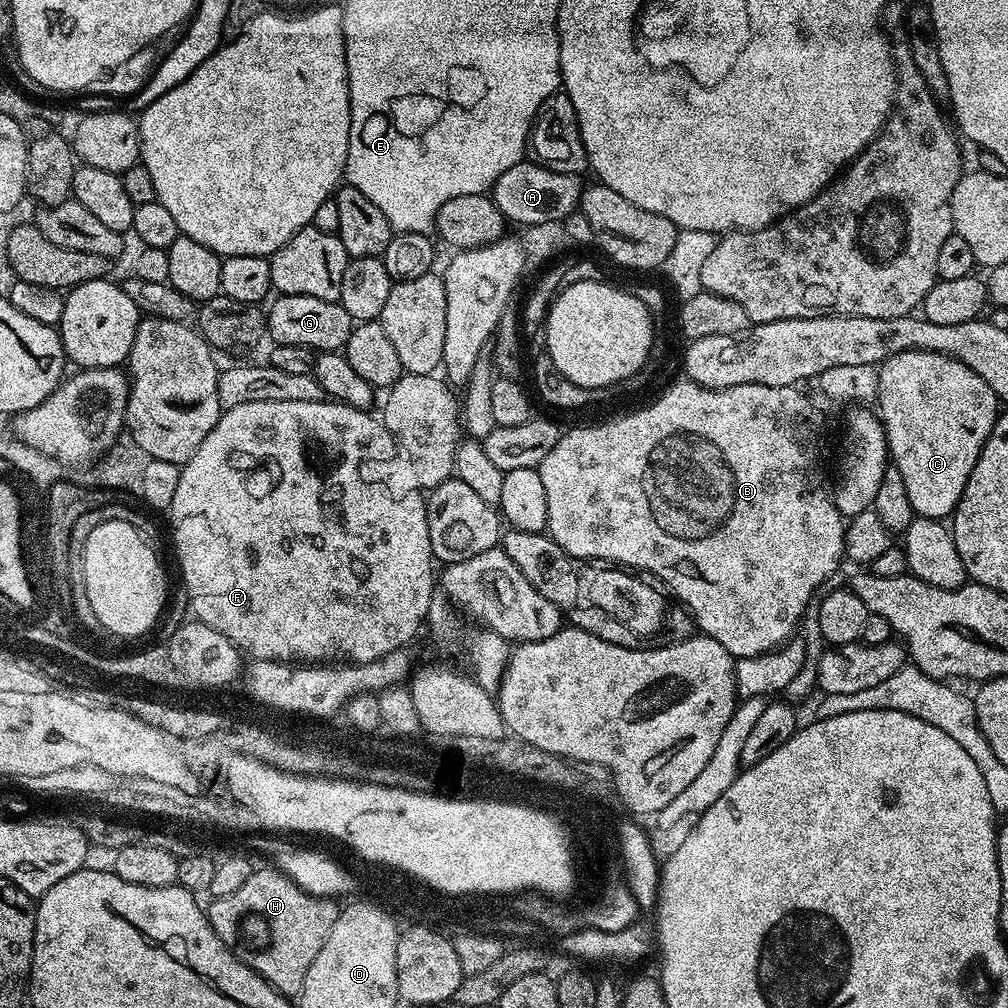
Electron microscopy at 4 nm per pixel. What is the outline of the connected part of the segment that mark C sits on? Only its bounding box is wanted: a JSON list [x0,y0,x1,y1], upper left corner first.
[874,350,998,521]

